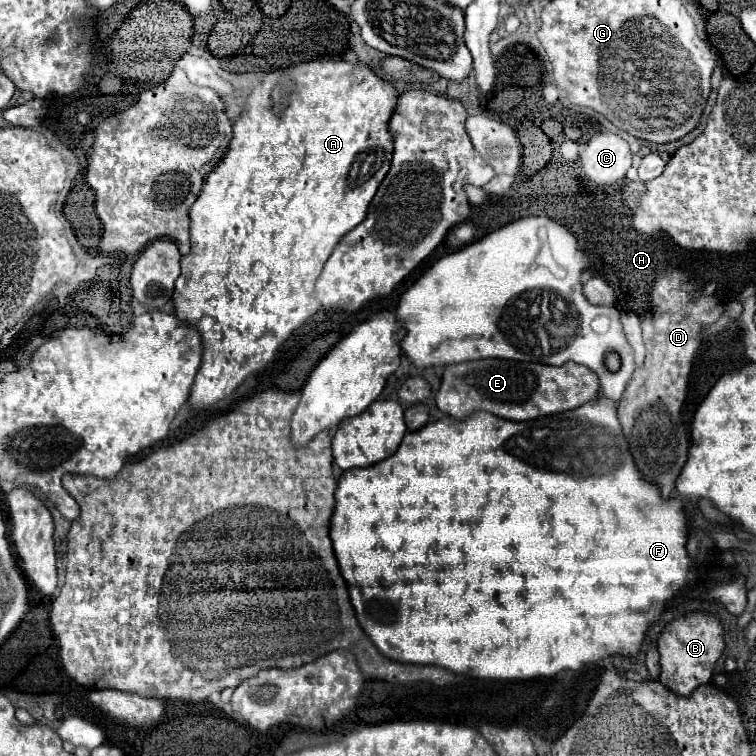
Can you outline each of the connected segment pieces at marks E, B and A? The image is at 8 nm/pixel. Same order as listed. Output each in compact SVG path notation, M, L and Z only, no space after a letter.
M474 360L474 362L460 362L460 364L448 364L444 368L442 374L442 382L440 388L436 392L436 406L452 416L452 418L466 418L476 410L484 410L490 414L496 414L500 418L506 420L514 420L514 422L526 422L526 420L534 420L540 416L548 416L548 414L558 414L564 410L572 410L578 408L590 400L594 400L598 396L600 384L596 384L596 374L586 368L580 366L576 362L568 362L562 366L550 366L546 364L534 364L534 362L506 362L506 360Z
M688 614L666 626L658 640L660 652L660 682L678 696L690 696L700 684L712 680L712 670L716 660L722 656L724 640L720 620L708 614Z
M310 60L310 62L302 62L298 66L268 72L262 78L262 82L250 92L250 96L246 100L246 108L234 122L234 138L230 140L226 156L208 174L208 178L204 180L204 186L198 194L198 200L190 208L192 248L190 248L190 254L182 256L182 262L180 262L182 274L176 280L176 288L174 288L174 296L172 296L174 306L176 306L176 316L180 320L196 326L202 336L202 342L204 342L202 344L204 346L202 366L196 374L192 394L188 400L192 408L200 410L200 408L208 408L208 406L216 404L218 400L232 394L248 376L264 370L274 360L278 348L288 340L288 336L320 308L320 302L314 296L314 284L316 284L328 256L332 254L338 240L366 218L368 204L372 202L380 182L384 180L384 176L390 170L394 144L392 144L392 134L388 130L388 122L390 122L390 116L394 114L398 98L400 98L400 92L396 92L396 88L392 84L388 84L386 80L376 76L368 68L368 64L344 62L344 60Z

